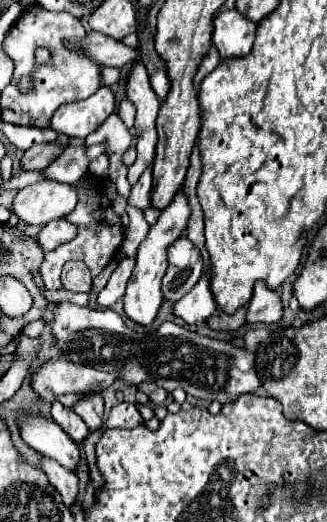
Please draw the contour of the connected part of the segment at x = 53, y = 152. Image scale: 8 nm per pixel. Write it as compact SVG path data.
M33 144L29 150L25 150L25 154L21 156L21 170L43 170L45 166L49 166L59 154L63 152L63 148L59 144Z

